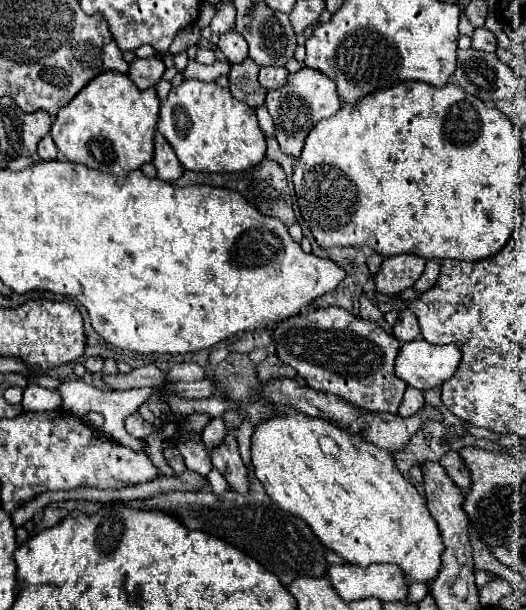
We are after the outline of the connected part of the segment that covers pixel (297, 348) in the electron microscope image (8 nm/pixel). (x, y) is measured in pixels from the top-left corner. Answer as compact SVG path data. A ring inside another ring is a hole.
M328 305L312 313L294 315L280 321L272 335L276 343L276 355L280 357L280 361L294 367L298 375L306 379L308 387L322 393L344 397L346 401L352 401L362 409L380 409L386 413L398 413L398 407L406 391L406 383L394 375L394 359L398 355L400 341L396 341L396 337L388 335L376 323L364 321L342 307Z

